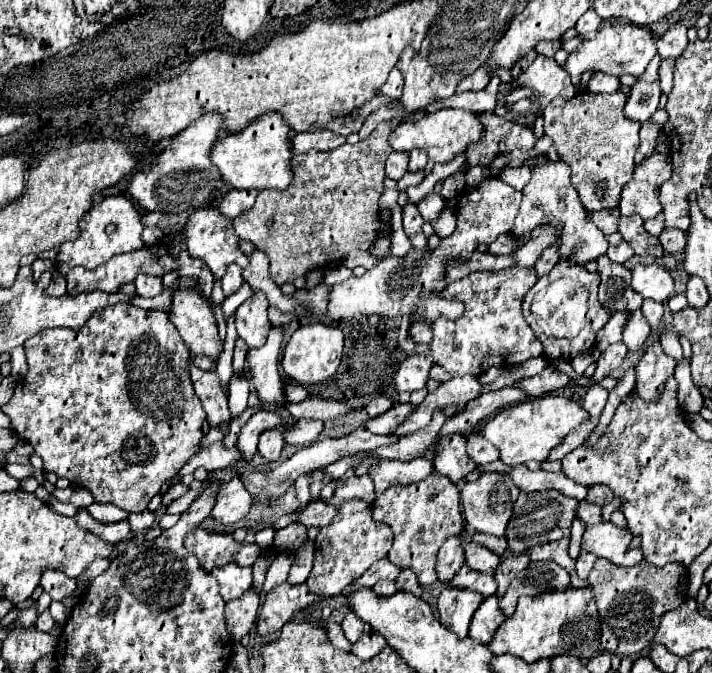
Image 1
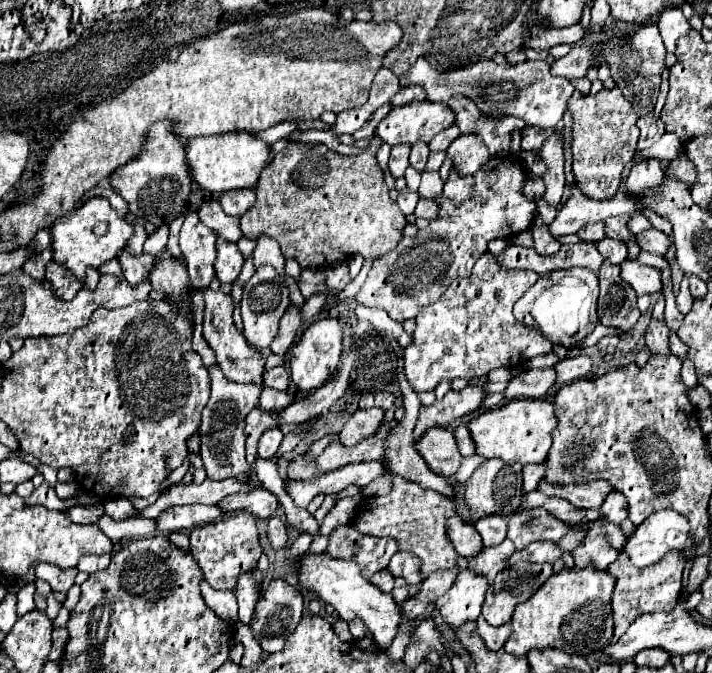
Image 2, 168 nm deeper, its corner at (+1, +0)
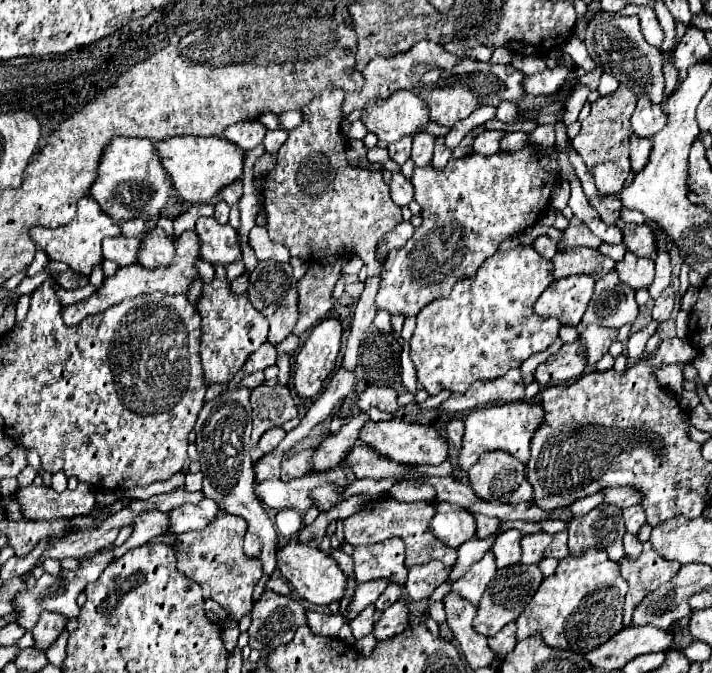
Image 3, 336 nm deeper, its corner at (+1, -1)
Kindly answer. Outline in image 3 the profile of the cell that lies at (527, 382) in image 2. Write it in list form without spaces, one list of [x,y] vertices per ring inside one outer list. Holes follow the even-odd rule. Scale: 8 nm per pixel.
[[[573,342],[573,344],[563,344],[555,356],[551,356],[547,362],[543,362],[537,368],[533,382],[537,382],[539,388],[543,390],[545,384],[569,382],[569,380],[575,380],[577,376],[581,376],[583,372],[585,372],[583,352],[581,352],[579,342]]]

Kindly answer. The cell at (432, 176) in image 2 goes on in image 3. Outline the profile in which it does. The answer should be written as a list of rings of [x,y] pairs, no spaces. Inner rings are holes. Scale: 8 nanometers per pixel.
[[[437,142],[435,154],[433,154],[433,160],[431,160],[431,166],[435,166],[435,170],[443,170],[447,166],[449,158],[451,158],[451,150],[447,150],[445,144]]]

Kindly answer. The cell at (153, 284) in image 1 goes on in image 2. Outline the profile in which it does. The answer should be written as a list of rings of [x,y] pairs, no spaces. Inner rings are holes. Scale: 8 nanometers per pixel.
[[[121,249],[121,253],[117,255],[123,275],[131,285],[137,285],[143,277],[149,277],[151,267],[155,265],[155,257],[141,253],[141,255],[133,255],[127,249]]]

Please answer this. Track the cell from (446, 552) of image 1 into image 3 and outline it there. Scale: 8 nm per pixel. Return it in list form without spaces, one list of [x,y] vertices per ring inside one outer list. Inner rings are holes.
[[[397,600],[391,604],[379,618],[379,622],[373,628],[373,636],[377,640],[389,640],[397,634],[401,634],[411,622],[411,610],[405,600]]]

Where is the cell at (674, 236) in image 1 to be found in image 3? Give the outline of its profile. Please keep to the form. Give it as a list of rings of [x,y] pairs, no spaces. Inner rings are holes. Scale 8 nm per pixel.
[[[625,224],[623,226],[623,242],[625,246],[637,254],[637,256],[645,256],[645,258],[653,258],[655,256],[655,234],[647,224]]]

